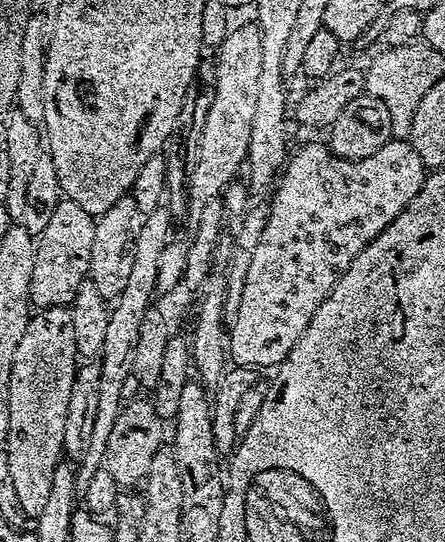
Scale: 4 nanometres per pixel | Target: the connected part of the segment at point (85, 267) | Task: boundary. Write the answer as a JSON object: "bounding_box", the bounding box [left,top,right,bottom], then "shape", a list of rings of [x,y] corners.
{"bounding_box":[31,199,96,308],"shape":[[[61,199],[45,218],[39,239],[39,254],[35,259],[35,270],[31,277],[31,294],[46,293],[45,308],[73,306],[82,285],[84,275],[91,272],[92,243],[96,217],[89,213],[78,201]]]}

